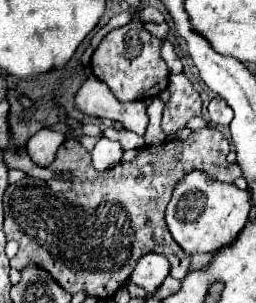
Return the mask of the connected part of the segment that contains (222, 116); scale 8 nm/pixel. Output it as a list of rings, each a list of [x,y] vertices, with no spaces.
[[[220,96],[212,98],[212,102],[208,104],[208,112],[210,112],[210,122],[212,124],[222,124],[224,126],[232,120],[232,108]]]

